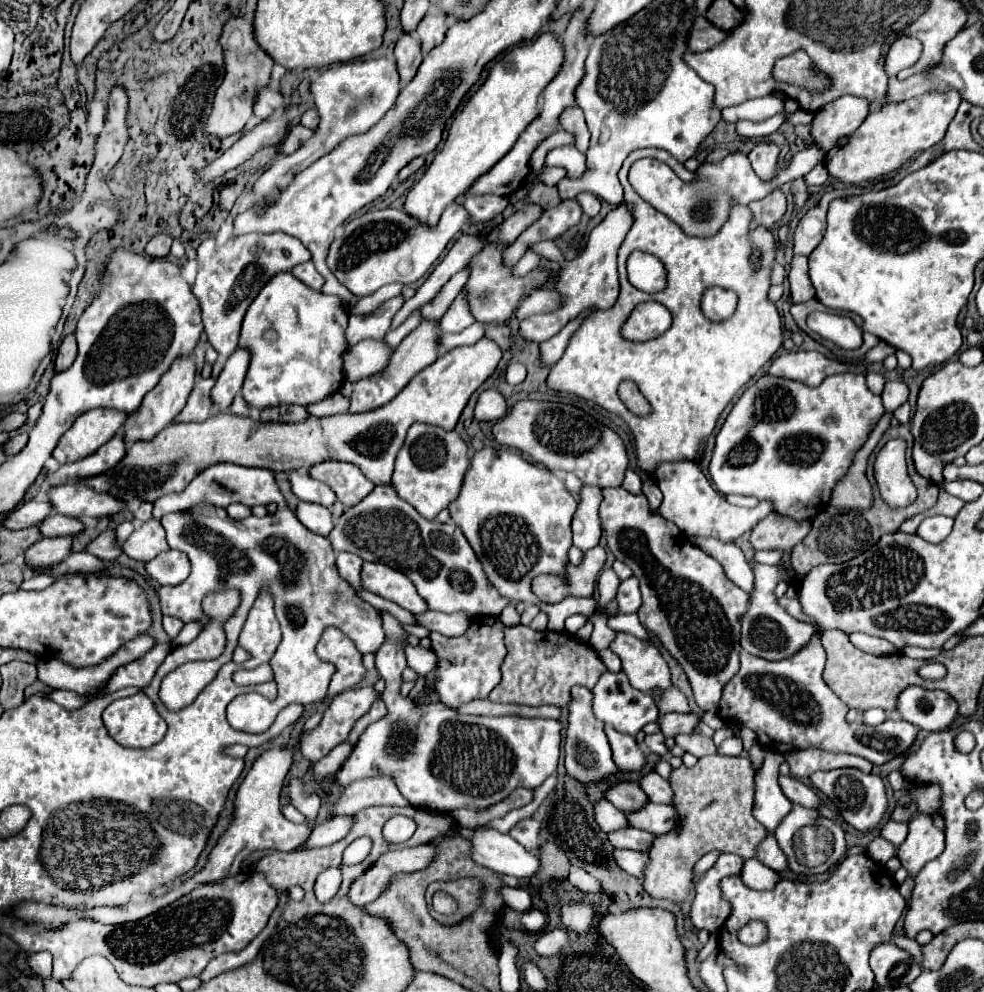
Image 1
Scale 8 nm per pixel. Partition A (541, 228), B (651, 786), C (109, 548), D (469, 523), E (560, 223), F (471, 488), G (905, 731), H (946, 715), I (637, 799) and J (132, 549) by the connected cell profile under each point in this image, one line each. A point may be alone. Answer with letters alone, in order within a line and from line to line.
A E
B
C
D F
G
H
I
J

